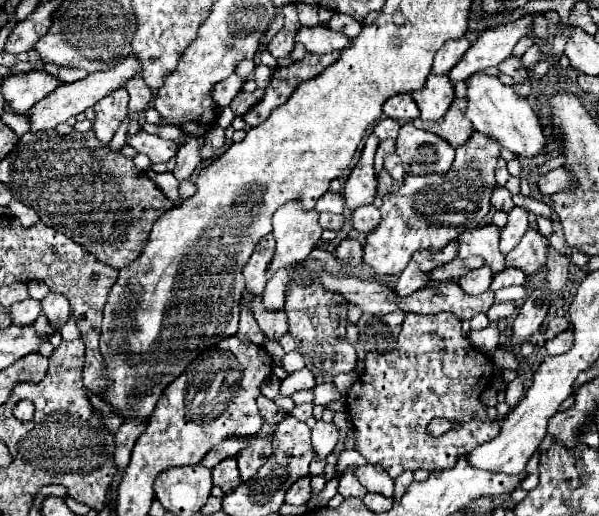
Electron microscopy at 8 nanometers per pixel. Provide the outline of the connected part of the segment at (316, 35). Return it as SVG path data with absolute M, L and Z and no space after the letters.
M323 23L315 27L301 27L297 31L295 41L303 43L309 53L317 53L317 55L341 51L351 45L349 37L343 37L343 33L335 33L333 29L327 29L327 25Z

